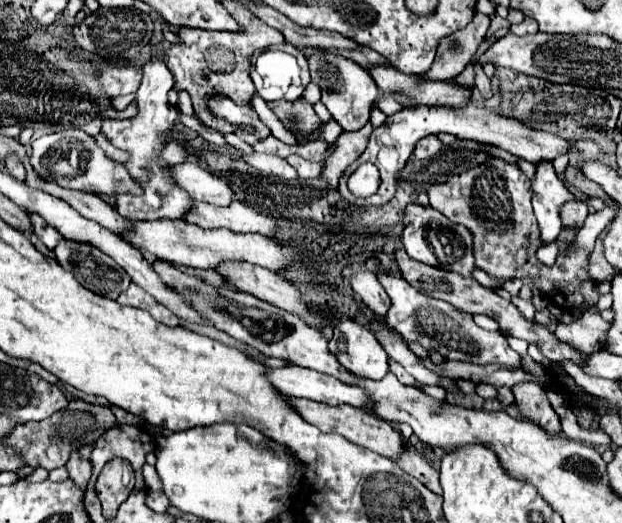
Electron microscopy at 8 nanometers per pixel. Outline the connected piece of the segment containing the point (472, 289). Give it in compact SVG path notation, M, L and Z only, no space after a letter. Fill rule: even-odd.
M397 250L395 252L395 260L397 260L397 266L401 270L401 276L409 282L409 284L415 284L419 286L419 290L431 298L439 298L439 300L445 300L449 304L453 304L455 308L459 308L461 312L469 312L469 314L487 314L491 318L495 318L499 324L501 324L501 332L505 332L507 336L517 336L517 338L523 338L527 342L539 342L541 344L541 352L549 358L549 360L555 360L555 362L561 362L565 358L573 360L575 364L581 364L581 360L585 358L583 354L575 352L571 346L567 346L565 342L559 342L555 338L553 332L549 332L545 326L541 324L531 324L525 320L525 316L505 298L501 298L499 294L495 294L493 290L489 288L483 288L475 278L463 278L459 276L457 272L445 272L441 268L431 268L429 264L423 264L423 262L417 262L413 258L407 256L405 250Z

